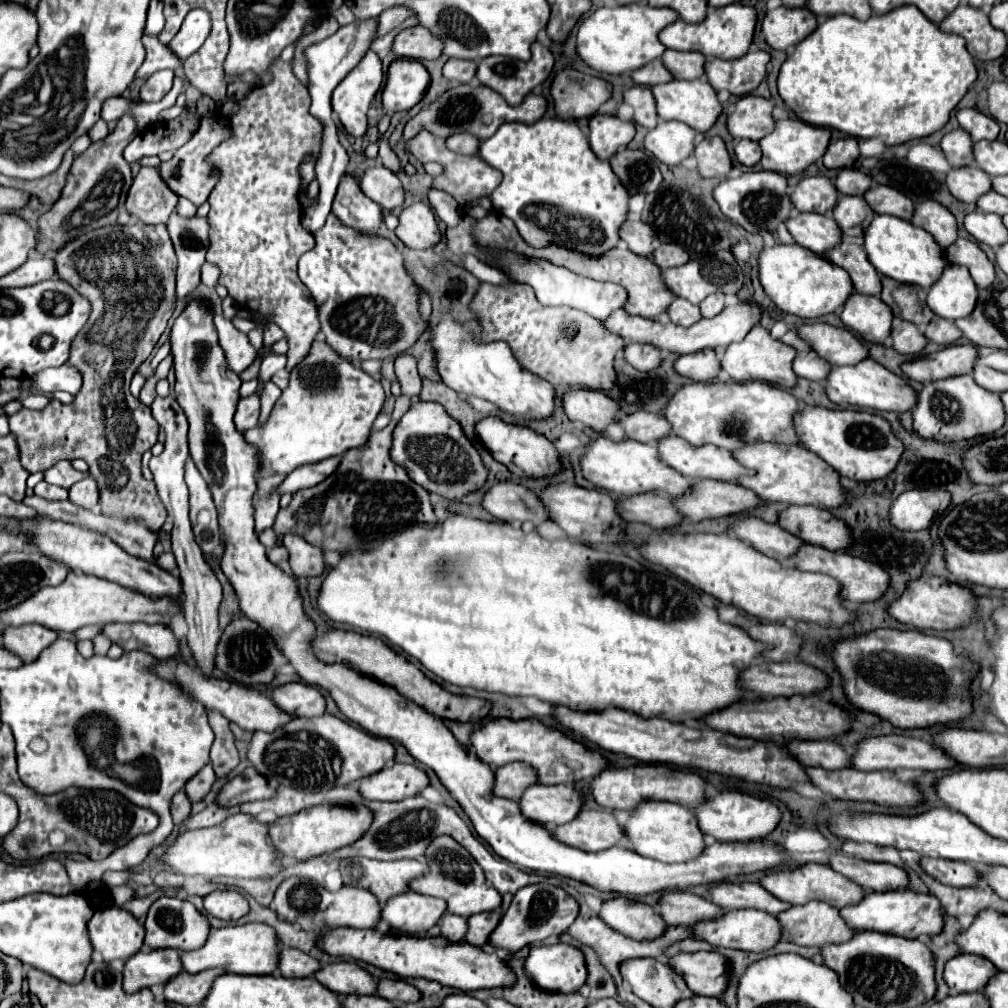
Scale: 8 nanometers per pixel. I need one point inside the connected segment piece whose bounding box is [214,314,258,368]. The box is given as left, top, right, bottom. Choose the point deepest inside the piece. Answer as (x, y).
(238, 351)

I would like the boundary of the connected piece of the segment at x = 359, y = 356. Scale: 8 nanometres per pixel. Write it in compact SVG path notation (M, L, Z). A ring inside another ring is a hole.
M330 214L324 228L316 234L316 246L302 254L298 262L298 276L302 284L310 290L320 320L320 332L324 340L342 356L352 362L360 360L384 360L388 356L398 356L412 348L418 336L426 330L424 320L418 314L418 296L416 284L404 268L404 260L394 244L380 236L366 236L352 228L342 226L342 222Z

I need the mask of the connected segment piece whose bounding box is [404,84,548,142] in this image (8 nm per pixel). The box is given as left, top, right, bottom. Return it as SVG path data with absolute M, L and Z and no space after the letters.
M458 84L456 88L446 90L440 98L430 102L426 110L420 110L412 120L408 120L408 124L404 128L404 140L406 142L412 140L414 136L420 134L420 130L426 130L426 132L440 136L440 138L448 138L448 136L454 136L458 132L468 132L468 134L476 136L478 140L486 140L504 122L524 122L524 124L536 122L546 112L546 106L548 106L548 102L544 96L528 94L522 100L522 104L508 106L506 100L488 86L472 88L470 84Z

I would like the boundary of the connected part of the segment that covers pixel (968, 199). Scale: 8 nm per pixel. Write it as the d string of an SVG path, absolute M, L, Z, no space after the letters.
M964 166L964 168L952 168L946 174L946 186L954 198L966 204L974 204L978 196L990 190L992 184L990 184L990 176L980 168Z

